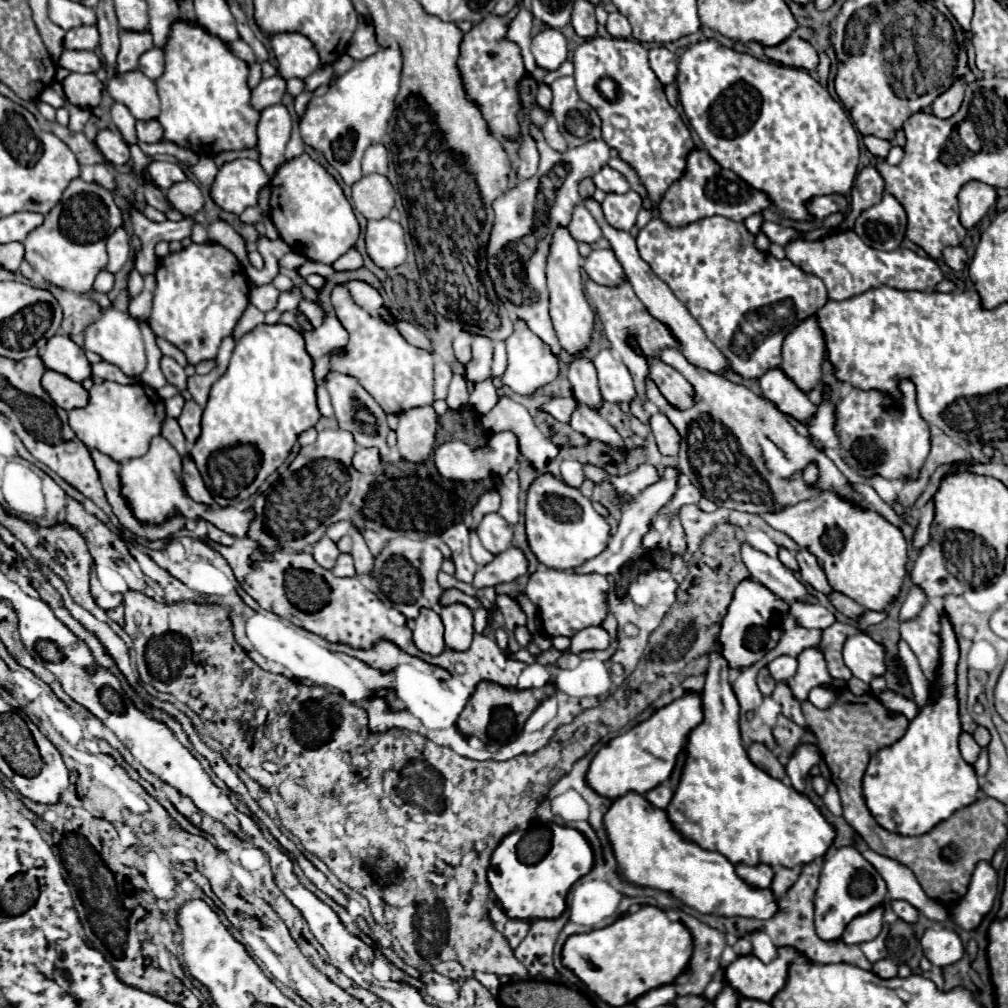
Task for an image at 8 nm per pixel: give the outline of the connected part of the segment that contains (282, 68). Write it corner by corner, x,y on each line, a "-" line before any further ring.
276,34
270,38
272,52
278,60
278,72
284,80
308,78
320,68
314,44
302,34

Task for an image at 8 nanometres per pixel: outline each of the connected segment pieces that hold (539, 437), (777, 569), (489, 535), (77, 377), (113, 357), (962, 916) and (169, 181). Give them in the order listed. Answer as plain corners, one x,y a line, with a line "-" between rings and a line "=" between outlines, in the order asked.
500,396
498,404
482,416
482,426
486,430
510,430
516,432
520,442
520,452
542,470
546,462
558,454
558,446
552,444
534,424
528,410
512,400
510,396
=
744,544
742,546
742,560
746,568
750,570
752,578
758,580
760,584
768,586
776,596
782,600
810,600
808,588
794,578
794,574
780,564
778,558
770,558
764,552
754,550
752,546
=
496,512
486,514
482,518
480,526
476,528
476,534
482,546
492,554
500,554
512,544
512,526
=
66,334
52,336
52,340
48,340
48,344
46,344
40,360
44,362
44,366
48,370
60,372
74,382
82,382
92,374
90,362
86,360
84,350
78,344
74,344
70,340
70,336
66,336
=
108,308
98,316
96,322
92,322
84,332
84,348
96,352
102,360
118,366
126,376
138,378
146,368
146,354
144,354
144,342
142,332
136,320
126,316
126,312
120,312
116,308
=
980,860
980,864
976,864
972,872
968,892
964,894
964,898
952,914
958,926
962,926
964,930
974,930
980,924
980,920
990,912
994,904
996,884
998,872
992,868
990,862
=
152,160
150,166
148,166
148,174
152,178
152,182
158,186
158,188
164,188
164,192
180,182
180,180
186,180
186,174
182,170
180,164
172,164
172,162
160,162
160,160

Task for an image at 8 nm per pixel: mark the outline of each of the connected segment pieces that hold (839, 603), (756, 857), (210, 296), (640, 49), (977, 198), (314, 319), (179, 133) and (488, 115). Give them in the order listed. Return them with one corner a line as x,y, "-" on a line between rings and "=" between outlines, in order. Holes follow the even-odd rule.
832,592
828,598
830,598
832,606
834,606
840,614
844,614
844,616
852,618
854,622
858,622
858,620
856,620
856,616
860,616
860,612
866,612
860,604
856,604
854,600
850,600
848,596
844,596
844,594
840,594
840,592
=
714,646
710,652
710,668
706,672
706,688
702,692
704,720
688,736
686,762
682,768
680,784
676,788
676,796
672,796
672,804
666,808
670,824
686,840
700,844
704,850
718,850
722,856
732,860
732,864
768,864
794,868
798,864
808,864
814,858
824,858
836,836
834,826
826,822
826,818
808,800
808,796
798,794
792,786
782,784
750,762
740,740
738,700
728,682
728,672
728,662
722,658
718,646
=
216,242
190,244
158,260
150,328
186,354
190,364
216,356
220,342
232,334
248,306
248,278
236,256
=
596,36
576,48
572,64
580,98
602,118
604,142
616,148
624,162
634,166
650,198
658,202
668,186
684,174
686,156
694,150
694,142
688,126
666,100
664,86
648,64
648,50
636,40
-
604,76
616,82
618,92
614,100
606,100
598,90
598,82
=
968,182
958,194
960,222
966,230
976,226
996,202
996,190
984,182
=
302,300
298,304
298,312
304,312
304,316
308,316
308,322
314,324
314,326
320,326
322,320
324,320
324,316
326,316
322,312
322,308
316,302
312,302
312,300
=
176,22
172,26
170,38
164,48
166,54
166,72
156,80
158,96
162,102
162,114
158,122
164,128
164,138
178,146
190,148
196,154
218,154
222,150
240,150
256,146
256,124
260,112
250,106
250,88
246,84
248,64
230,54
228,46
216,36
208,34
196,24
=
514,8
512,12
504,16
494,14
474,24
470,32
464,34
460,42
460,56
458,56
458,70
460,70
468,100
472,100
472,104
480,108
480,114
484,116
484,122
488,124
488,132
504,140
520,138
520,124
516,120
520,112
518,84
526,76
520,46
506,38
508,26
516,14
518,14
518,8

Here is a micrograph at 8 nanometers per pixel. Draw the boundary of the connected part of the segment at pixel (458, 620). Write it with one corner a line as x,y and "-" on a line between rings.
452,604
442,608
440,614
444,622
444,642
446,648
464,652
470,648
474,630
472,630
472,610
464,604

